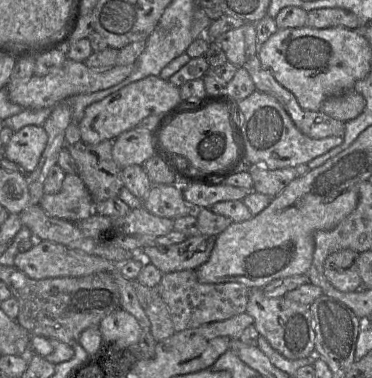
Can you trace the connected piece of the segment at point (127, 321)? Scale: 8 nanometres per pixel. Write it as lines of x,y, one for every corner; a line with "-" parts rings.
122,308
106,316
100,322
99,329
103,342
125,348
136,344
142,333
137,319

